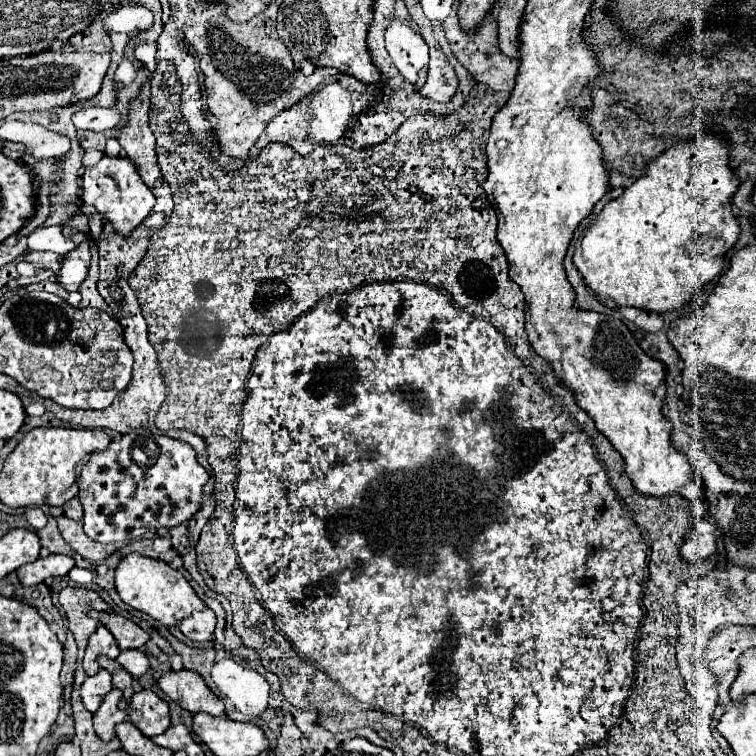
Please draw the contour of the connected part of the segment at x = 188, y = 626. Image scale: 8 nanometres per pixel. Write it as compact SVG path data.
M212 609L204 611L194 611L190 617L182 619L178 625L180 631L194 643L208 645L214 639L214 627L216 627L216 617Z

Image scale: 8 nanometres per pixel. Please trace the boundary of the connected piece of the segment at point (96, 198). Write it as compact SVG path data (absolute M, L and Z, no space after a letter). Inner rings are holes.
M104 155L94 167L84 169L82 181L84 181L82 201L88 205L94 205L102 213L104 221L110 221L114 225L114 229L122 235L130 235L144 221L144 217L150 215L150 211L156 203L156 197L144 185L136 163L128 157Z

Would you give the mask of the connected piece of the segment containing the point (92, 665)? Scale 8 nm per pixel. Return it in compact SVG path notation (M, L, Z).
M98 627L96 633L88 639L88 647L86 647L86 653L84 653L86 675L96 675L100 671L98 661L96 661L98 655L106 655L110 659L116 659L120 655L120 647L106 627Z

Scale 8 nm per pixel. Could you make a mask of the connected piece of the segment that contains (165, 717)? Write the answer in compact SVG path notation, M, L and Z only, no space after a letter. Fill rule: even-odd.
M142 689L140 693L132 695L128 717L146 737L160 735L162 731L170 727L168 703L162 701L154 691L148 691L148 689Z

